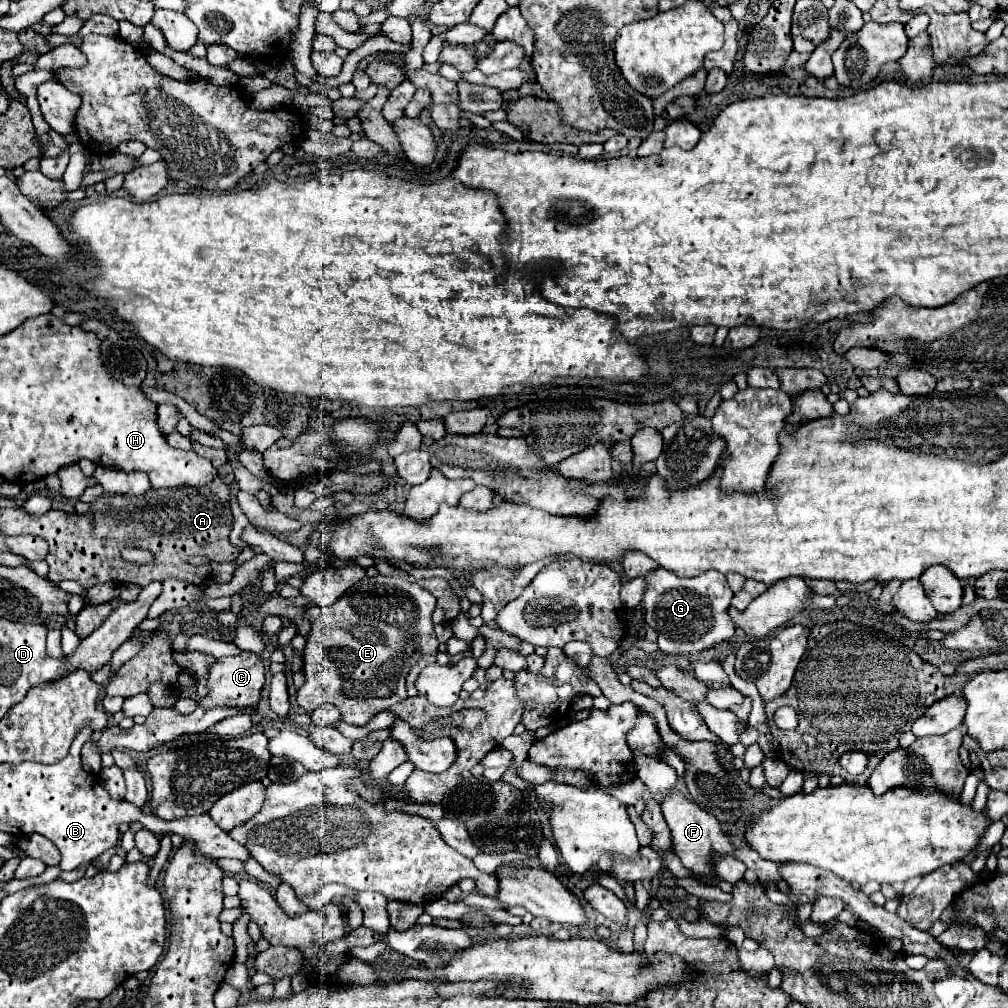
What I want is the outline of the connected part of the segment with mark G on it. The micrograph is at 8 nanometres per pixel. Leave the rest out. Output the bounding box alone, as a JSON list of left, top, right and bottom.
[643,567,735,657]

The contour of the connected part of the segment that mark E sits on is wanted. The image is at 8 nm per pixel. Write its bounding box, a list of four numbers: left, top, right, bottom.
[297,577,437,725]

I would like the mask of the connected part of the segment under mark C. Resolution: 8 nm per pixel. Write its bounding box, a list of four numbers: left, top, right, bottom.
[203,653,265,707]

